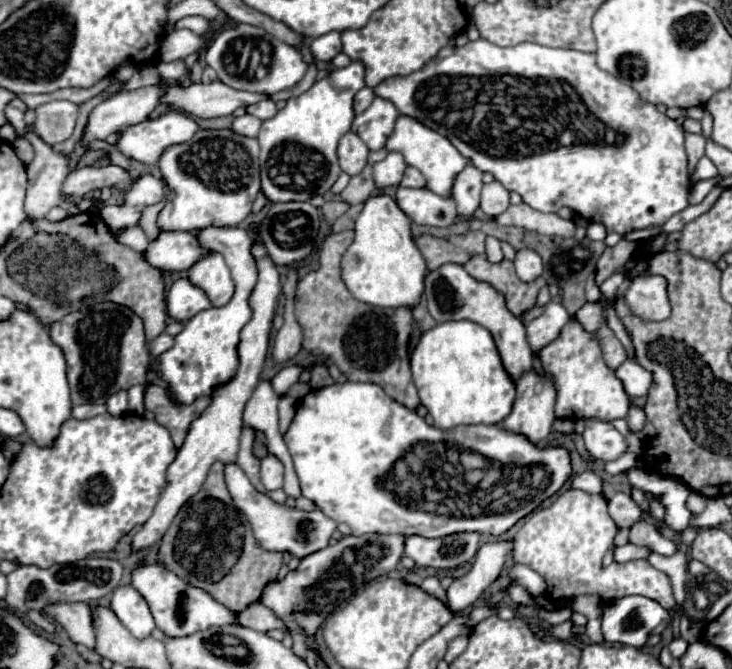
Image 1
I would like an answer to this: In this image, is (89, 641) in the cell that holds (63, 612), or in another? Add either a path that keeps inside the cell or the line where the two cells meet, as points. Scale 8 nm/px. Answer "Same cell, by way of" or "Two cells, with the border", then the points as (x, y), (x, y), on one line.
Same cell, by way of (76, 625)

